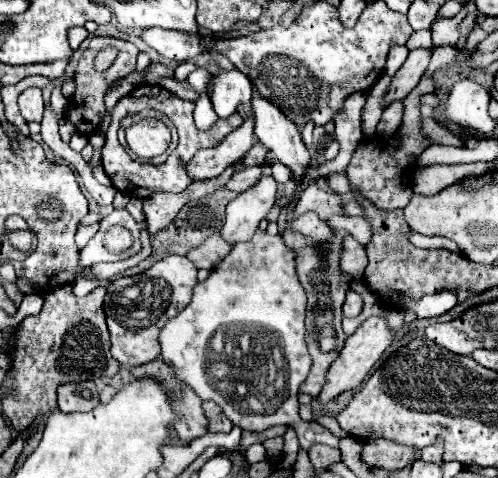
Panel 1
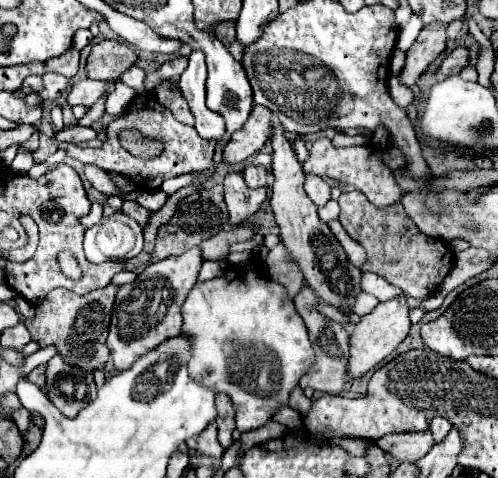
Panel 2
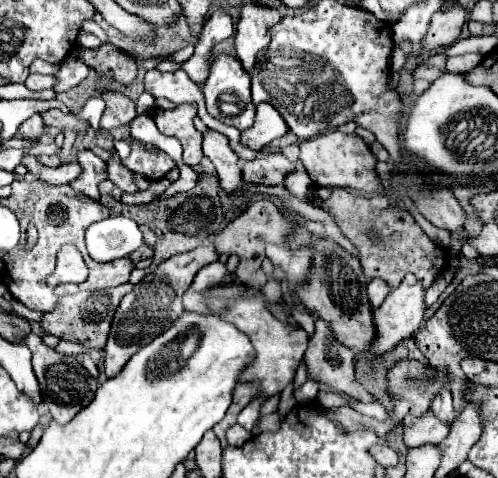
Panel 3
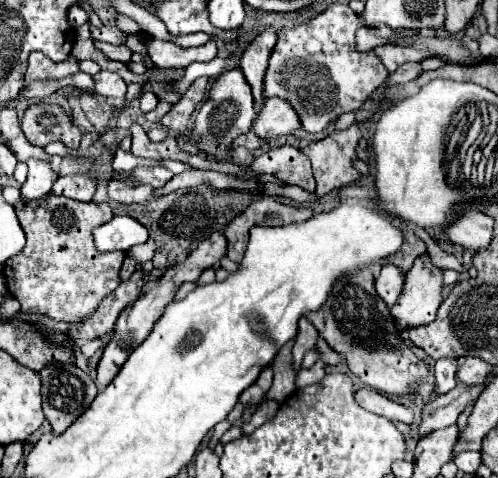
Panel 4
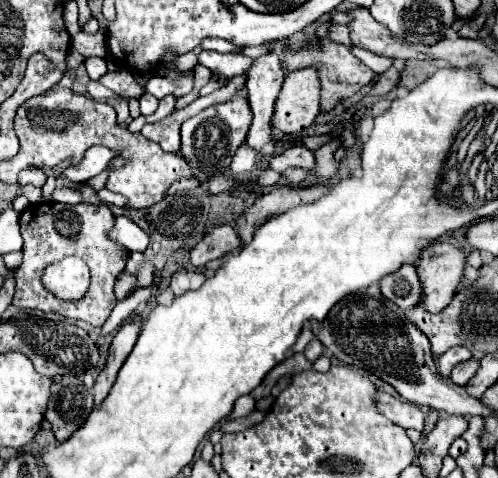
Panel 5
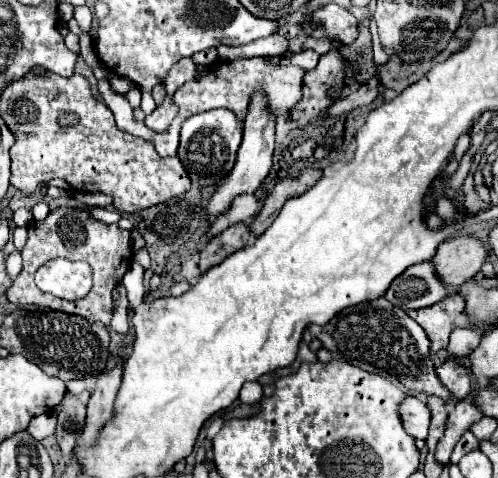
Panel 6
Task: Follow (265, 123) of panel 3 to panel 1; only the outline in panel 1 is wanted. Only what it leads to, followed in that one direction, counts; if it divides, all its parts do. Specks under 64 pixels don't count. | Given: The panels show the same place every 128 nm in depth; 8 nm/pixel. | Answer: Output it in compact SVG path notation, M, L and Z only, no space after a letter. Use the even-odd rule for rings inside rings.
M252 116L244 124L232 130L218 146L200 150L192 156L186 172L192 180L208 180L222 174L230 164L238 162L254 144L254 124Z

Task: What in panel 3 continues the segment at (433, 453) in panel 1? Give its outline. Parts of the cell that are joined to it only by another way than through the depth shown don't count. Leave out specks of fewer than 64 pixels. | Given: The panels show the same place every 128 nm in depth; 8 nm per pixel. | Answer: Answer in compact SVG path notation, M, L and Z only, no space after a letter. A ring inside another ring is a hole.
M442 390L436 400L432 402L432 412L434 416L440 420L440 422L446 422L446 424L452 424L454 418L456 418L456 410L452 406L452 394L448 390Z

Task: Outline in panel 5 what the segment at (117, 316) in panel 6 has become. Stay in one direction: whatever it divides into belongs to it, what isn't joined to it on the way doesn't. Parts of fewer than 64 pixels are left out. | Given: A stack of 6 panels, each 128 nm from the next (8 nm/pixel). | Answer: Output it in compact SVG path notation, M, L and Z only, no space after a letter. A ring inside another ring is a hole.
M122 270L120 276L118 276L118 280L116 280L116 298L124 300L132 292L134 286L136 286L136 278L130 272Z

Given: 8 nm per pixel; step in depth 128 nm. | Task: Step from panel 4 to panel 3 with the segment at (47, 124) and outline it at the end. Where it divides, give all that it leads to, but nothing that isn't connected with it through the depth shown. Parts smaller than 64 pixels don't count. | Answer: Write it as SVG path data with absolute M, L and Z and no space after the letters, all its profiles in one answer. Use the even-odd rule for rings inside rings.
M34 114L32 118L28 118L24 124L20 124L18 128L18 134L22 138L32 138L32 140L38 140L44 132L44 122L40 118L40 114Z

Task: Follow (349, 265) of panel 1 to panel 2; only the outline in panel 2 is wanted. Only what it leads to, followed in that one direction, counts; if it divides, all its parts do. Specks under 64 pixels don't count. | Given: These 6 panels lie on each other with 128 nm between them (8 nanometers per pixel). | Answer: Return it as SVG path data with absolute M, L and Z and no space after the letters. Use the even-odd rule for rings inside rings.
M330 222L330 228L332 228L332 234L338 238L338 242L342 244L342 248L346 250L348 260L350 260L356 268L362 268L362 264L366 262L366 252L364 252L364 248L362 248L354 238L350 238L350 234L342 228L340 222Z

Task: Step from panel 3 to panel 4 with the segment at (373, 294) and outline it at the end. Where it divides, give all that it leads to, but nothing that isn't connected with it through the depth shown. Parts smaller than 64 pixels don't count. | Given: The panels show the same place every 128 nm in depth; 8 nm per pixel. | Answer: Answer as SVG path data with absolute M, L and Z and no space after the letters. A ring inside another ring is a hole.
M386 264L386 266L380 270L378 278L374 280L374 286L376 286L378 296L380 296L388 306L392 306L392 302L396 302L396 298L398 298L400 292L402 292L404 276L402 276L402 272L400 272L396 266Z

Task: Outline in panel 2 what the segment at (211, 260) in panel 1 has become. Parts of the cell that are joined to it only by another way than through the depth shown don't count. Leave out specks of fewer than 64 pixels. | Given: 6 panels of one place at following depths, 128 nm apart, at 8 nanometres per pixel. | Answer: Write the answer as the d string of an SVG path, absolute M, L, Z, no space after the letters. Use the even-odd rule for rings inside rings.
M240 226L240 228L230 228L230 230L220 230L218 234L214 234L212 238L204 240L200 244L200 252L204 260L228 260L228 252L230 252L230 244L234 242L246 242L254 236L254 230L250 230L248 226Z

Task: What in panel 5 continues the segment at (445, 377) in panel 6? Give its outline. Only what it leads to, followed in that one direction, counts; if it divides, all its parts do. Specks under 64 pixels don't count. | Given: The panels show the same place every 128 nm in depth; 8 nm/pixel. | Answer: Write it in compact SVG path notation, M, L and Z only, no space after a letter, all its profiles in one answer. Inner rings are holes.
M468 360L468 362L460 362L460 364L456 364L456 368L452 370L452 376L450 376L450 380L454 382L454 384L458 384L458 386L464 386L464 384L468 384L468 380L476 374L476 370L480 368L480 364L478 364L478 360Z

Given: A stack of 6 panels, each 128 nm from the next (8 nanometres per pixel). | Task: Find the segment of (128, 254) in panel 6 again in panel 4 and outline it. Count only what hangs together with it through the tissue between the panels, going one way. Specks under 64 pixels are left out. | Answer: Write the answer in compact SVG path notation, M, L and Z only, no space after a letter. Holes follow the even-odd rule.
M46 194L38 200L18 200L14 202L14 208L16 208L20 226L26 234L26 246L20 250L20 254L8 260L10 262L8 266L12 270L12 288L8 286L8 290L20 302L22 312L44 314L52 320L62 320L62 322L76 322L92 314L96 310L96 304L120 286L120 268L122 268L124 252L100 254L96 252L92 244L92 230L98 224L112 220L114 216L110 206L106 202L100 202L100 204L98 202L78 202L72 198Z

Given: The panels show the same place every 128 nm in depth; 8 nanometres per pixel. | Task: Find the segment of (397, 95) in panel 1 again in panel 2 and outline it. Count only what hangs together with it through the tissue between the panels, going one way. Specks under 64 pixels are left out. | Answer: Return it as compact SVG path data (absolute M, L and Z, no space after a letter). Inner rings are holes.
M424 26L412 48L406 52L406 66L400 72L400 82L404 86L414 86L416 80L426 72L426 68L440 56L446 46L446 26Z

